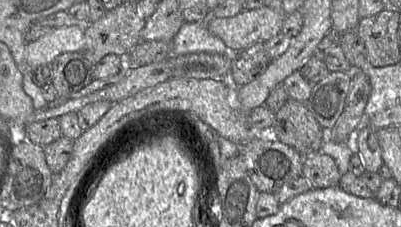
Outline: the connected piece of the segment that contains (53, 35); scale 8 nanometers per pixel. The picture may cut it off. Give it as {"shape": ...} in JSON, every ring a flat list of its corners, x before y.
{"shape":[[83,27,53,28,38,40,27,43,26,63,32,69,44,64,51,64,62,53,81,52,84,43]]}

